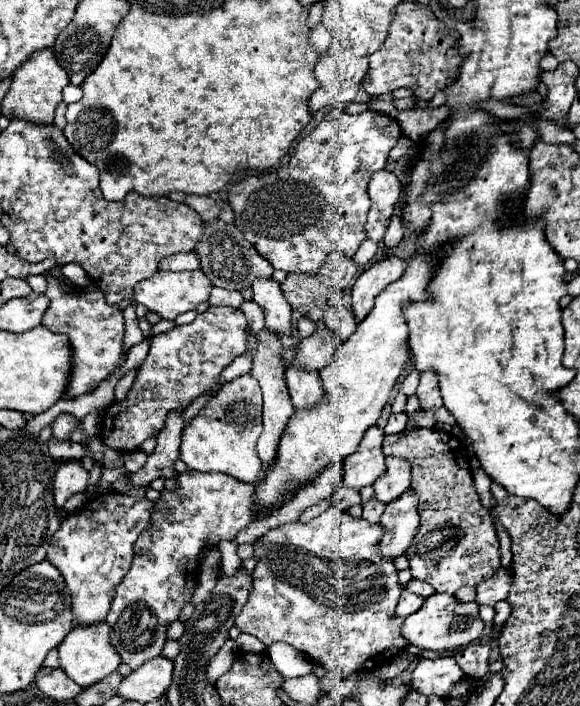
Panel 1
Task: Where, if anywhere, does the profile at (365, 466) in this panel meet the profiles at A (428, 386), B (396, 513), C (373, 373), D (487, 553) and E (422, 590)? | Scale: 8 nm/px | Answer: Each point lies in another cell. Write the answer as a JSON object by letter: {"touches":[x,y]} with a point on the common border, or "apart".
{"A":"apart","B":"apart","C":{"touches":[359,442]},"D":{"touches":[382,446]},"E":"apart"}

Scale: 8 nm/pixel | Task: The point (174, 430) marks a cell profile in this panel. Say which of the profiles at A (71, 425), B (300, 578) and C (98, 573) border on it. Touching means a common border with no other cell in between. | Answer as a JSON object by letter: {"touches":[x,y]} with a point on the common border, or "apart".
{"A":"apart","B":"apart","C":{"touches":[134,486]}}

